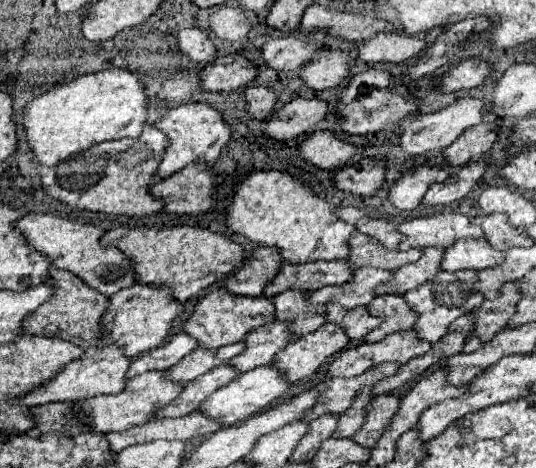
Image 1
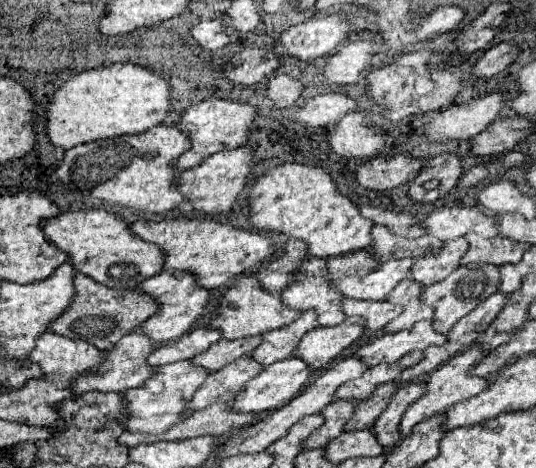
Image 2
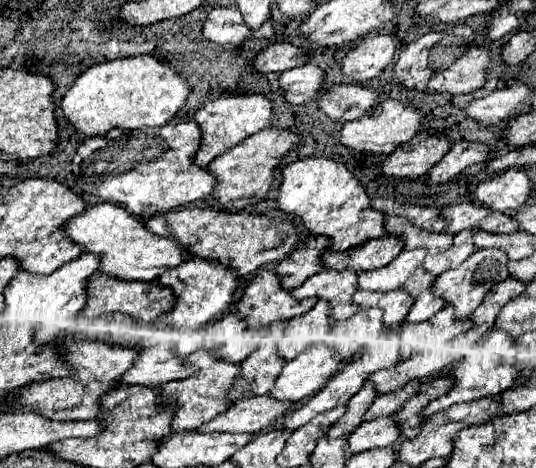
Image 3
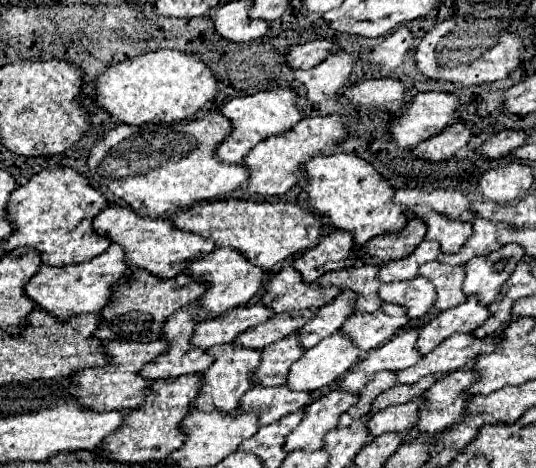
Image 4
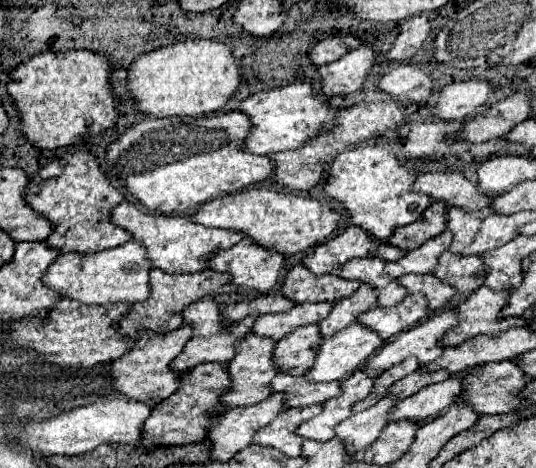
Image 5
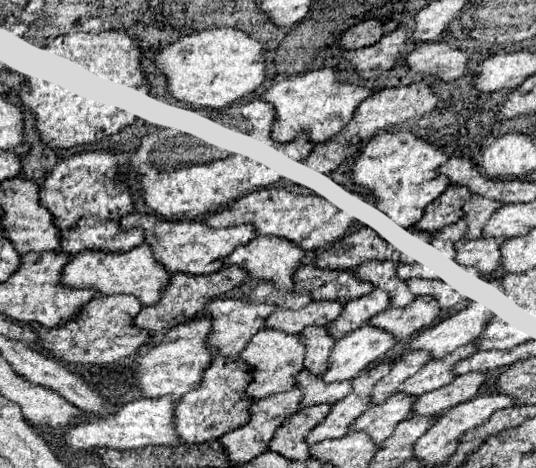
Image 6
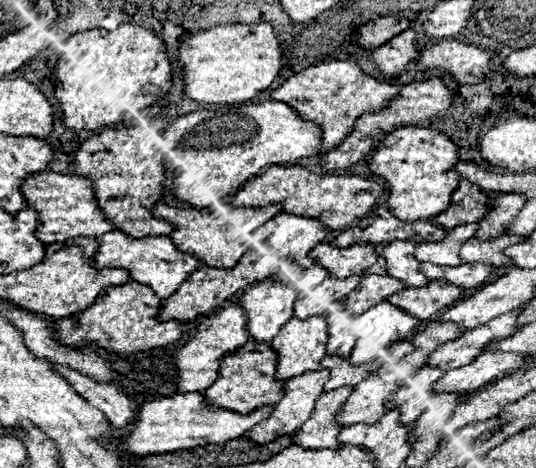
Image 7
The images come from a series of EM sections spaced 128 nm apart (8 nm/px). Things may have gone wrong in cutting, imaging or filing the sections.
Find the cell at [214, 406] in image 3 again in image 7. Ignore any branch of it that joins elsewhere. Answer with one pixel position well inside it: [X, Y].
[303, 344]

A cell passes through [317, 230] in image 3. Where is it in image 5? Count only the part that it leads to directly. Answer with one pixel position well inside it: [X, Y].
[377, 189]

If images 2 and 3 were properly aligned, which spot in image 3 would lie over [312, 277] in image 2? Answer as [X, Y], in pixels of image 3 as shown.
[308, 277]

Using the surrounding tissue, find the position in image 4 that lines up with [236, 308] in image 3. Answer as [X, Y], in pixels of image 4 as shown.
[240, 308]

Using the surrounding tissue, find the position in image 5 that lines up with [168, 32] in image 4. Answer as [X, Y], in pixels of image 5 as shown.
[168, 32]

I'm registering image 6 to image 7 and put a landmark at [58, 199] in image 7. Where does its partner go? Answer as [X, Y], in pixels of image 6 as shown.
[48, 207]

